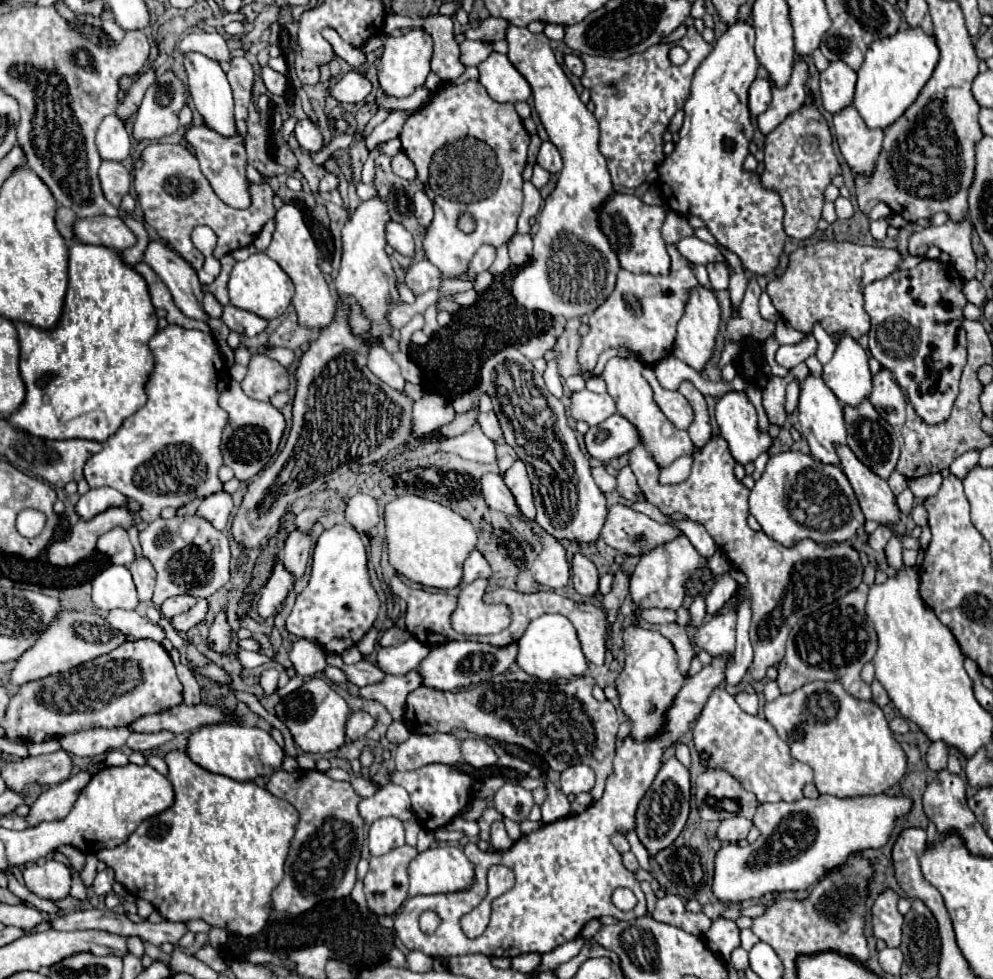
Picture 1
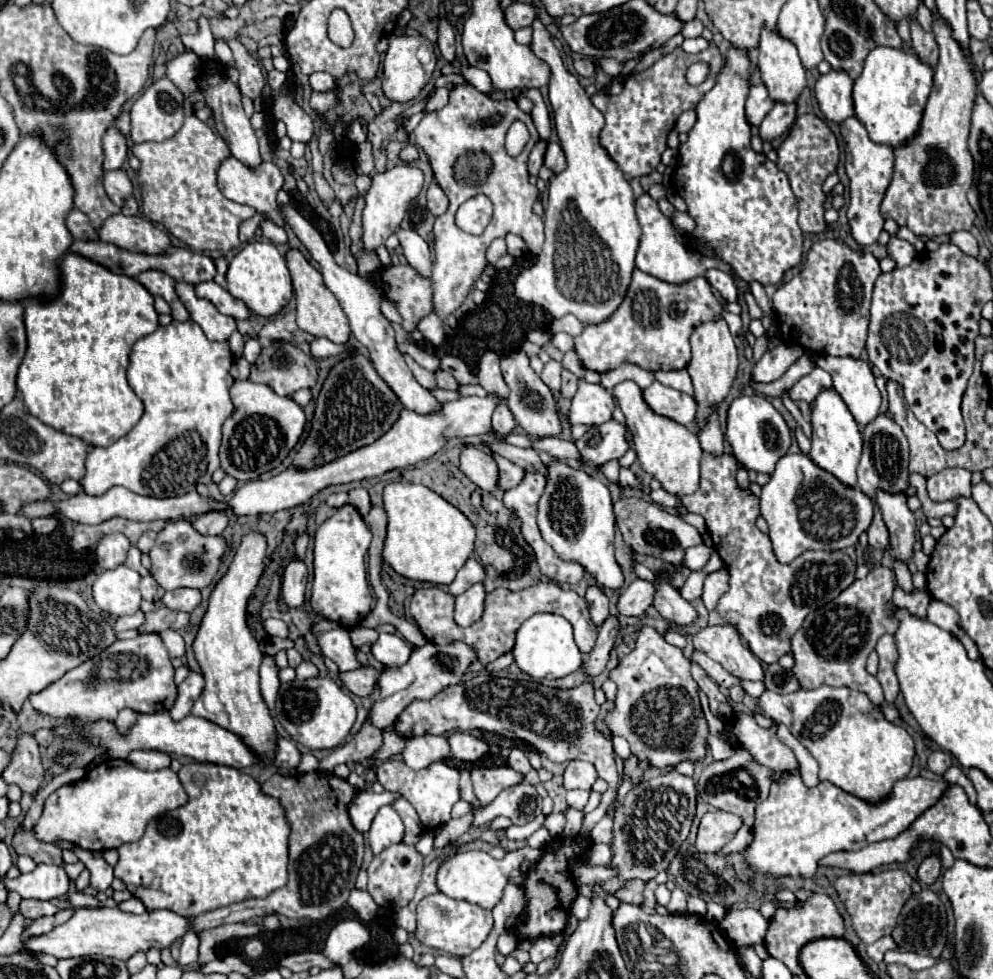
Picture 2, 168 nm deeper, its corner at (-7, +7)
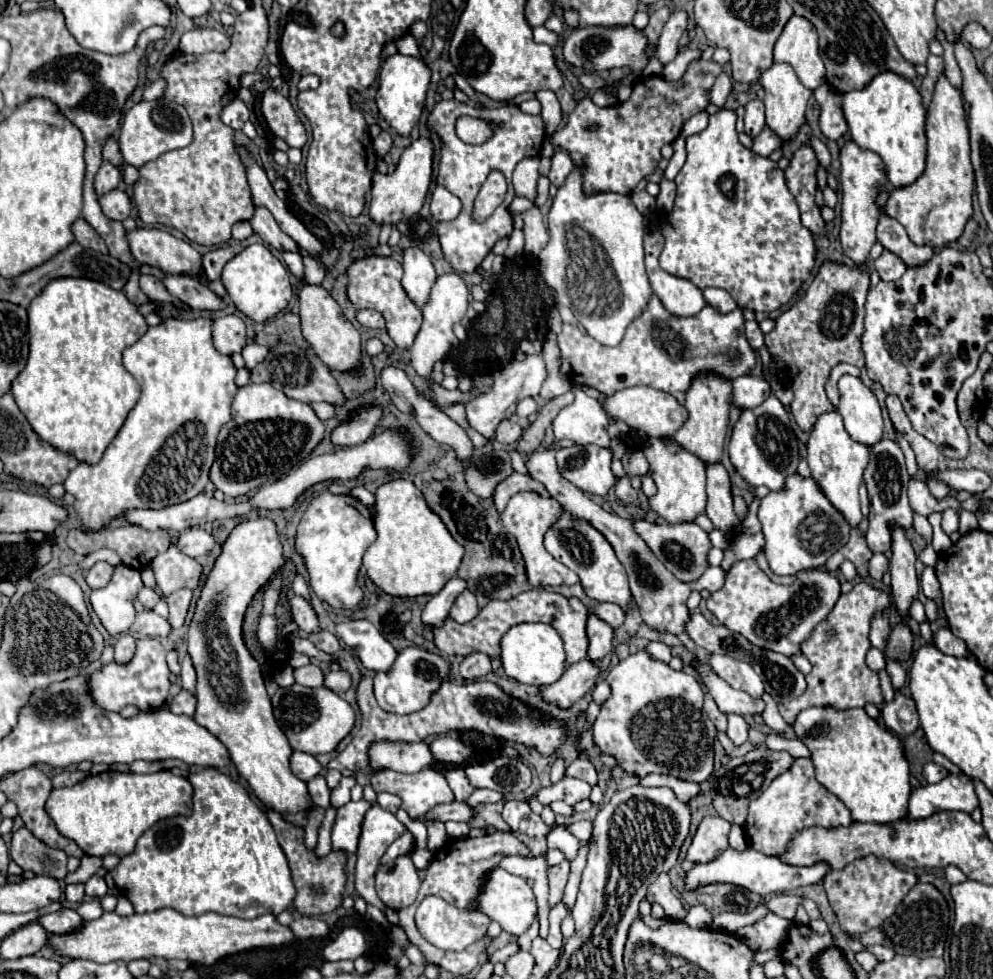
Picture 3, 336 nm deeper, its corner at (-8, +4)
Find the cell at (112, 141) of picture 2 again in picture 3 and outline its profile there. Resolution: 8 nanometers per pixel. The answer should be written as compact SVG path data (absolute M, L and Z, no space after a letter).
M103 162L103 164L101 164L101 168L99 168L99 172L95 174L93 188L95 188L97 196L101 198L101 196L103 196L103 194L107 194L109 190L117 188L119 180L121 180L121 172L119 172L119 168L115 168L115 166L113 166L113 164L109 164L109 162Z

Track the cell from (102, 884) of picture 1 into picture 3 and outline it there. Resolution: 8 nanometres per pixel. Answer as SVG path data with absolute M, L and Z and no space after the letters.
M91 876L87 882L85 882L85 894L91 896L91 898L103 898L107 894L107 884L103 878L99 876Z

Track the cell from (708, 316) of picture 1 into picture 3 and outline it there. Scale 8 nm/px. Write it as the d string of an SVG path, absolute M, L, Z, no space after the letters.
M701 374L693 380L687 398L685 398L685 408L689 412L689 418L685 424L671 436L671 440L695 454L705 466L709 464L719 464L721 454L723 454L723 442L727 434L727 424L729 424L729 404L731 404L731 382L717 376L717 374Z

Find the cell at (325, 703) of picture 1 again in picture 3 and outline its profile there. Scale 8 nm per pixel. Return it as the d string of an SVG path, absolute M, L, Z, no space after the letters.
M293 684L289 688L279 688L271 696L271 702L273 702L277 724L285 732L291 748L313 754L313 756L333 752L337 744L351 732L353 722L355 722L353 708L325 686L303 688L299 684Z

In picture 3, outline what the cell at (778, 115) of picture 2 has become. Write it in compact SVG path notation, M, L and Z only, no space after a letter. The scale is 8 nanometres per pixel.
M763 130L757 138L753 138L753 146L751 146L751 150L755 152L755 154L759 154L759 156L769 156L775 148L779 148L781 144L779 144L779 138L771 132L771 130Z

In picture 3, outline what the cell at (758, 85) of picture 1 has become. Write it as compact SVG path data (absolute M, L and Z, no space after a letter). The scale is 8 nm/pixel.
M751 100L745 106L745 134L755 138L761 130L765 128L765 118L763 118L763 102L761 100Z

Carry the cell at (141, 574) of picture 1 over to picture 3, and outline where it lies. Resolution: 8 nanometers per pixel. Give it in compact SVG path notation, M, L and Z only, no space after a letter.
M141 588L141 592L137 594L139 602L147 608L147 610L153 610L155 604L159 602L159 594L155 590L149 590L149 588Z

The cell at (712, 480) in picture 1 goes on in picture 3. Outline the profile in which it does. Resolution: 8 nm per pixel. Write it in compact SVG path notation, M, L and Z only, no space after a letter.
M741 560L727 572L721 590L711 592L707 610L729 630L745 636L751 644L793 656L801 644L811 636L811 630L833 610L839 598L839 580L825 568L803 570L797 574L795 584L783 586L769 580L755 560Z

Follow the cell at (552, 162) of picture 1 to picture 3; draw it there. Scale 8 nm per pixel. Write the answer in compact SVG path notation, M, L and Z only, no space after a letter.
M557 150L557 152L553 154L553 164L551 164L551 172L549 172L551 184L555 184L557 188L563 186L563 182L565 182L567 176L571 174L571 170L573 170L573 162L571 162L569 154Z

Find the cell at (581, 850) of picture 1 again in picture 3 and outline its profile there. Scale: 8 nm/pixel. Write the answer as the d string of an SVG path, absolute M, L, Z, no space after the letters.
M427 896L419 908L417 908L417 928L419 932L431 942L435 944L437 948L443 948L443 950L463 950L467 948L469 944L477 942L485 932L487 932L487 926L489 926L489 918L483 914L483 912L473 912L473 910L459 910L451 904L447 904L443 898L439 896Z

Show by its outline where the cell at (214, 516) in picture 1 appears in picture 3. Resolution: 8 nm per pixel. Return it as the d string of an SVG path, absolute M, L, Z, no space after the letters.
M195 526L195 528L189 528L189 530L181 532L181 536L177 538L175 544L179 546L179 550L183 550L183 554L187 554L191 558L201 558L213 548L215 540L209 532Z

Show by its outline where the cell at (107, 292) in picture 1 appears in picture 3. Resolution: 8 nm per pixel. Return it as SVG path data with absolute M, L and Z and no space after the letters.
M87 278L51 280L27 313L31 350L27 366L11 384L11 394L43 442L75 456L79 462L97 464L141 394L137 380L121 364L121 352L135 344L149 326L123 292Z

